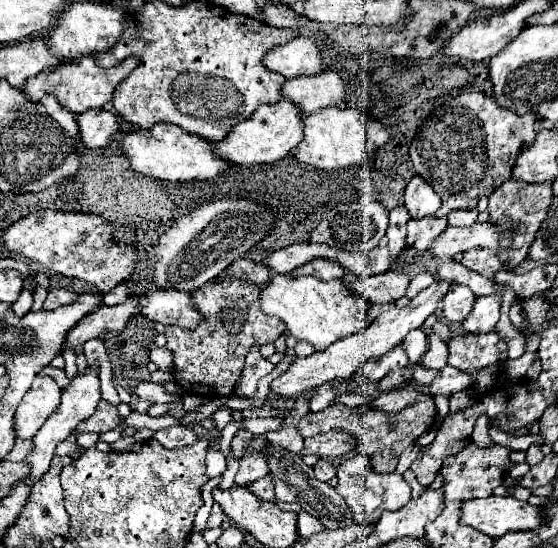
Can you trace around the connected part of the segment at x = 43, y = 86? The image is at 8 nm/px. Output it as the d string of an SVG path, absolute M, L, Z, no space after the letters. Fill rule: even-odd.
M91 56L75 58L75 60L63 62L61 66L55 66L53 70L45 70L45 72L29 78L29 82L25 82L25 86L23 86L23 94L31 102L37 102L43 94L51 94L65 110L69 110L73 114L81 114L91 108L103 108L107 102L111 102L113 90L117 88L119 82L123 82L131 74L131 70L135 66L137 66L137 58L125 58L123 62L119 62L113 68L97 66Z

